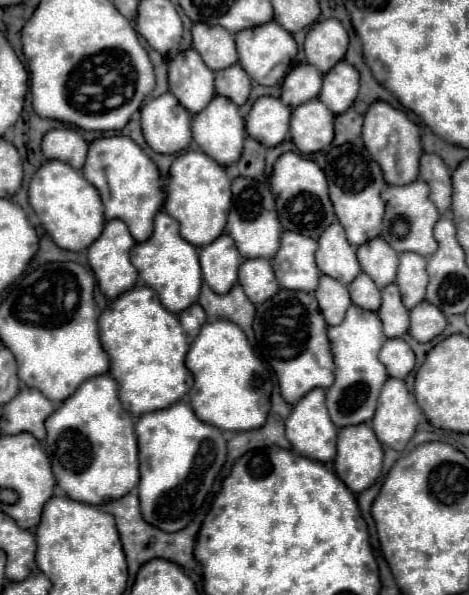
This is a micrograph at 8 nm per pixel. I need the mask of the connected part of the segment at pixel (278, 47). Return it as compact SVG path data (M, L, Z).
M276 21L236 33L236 49L240 55L238 63L244 65L244 71L256 83L268 85L268 87L276 85L286 75L286 71L290 69L290 65L296 57L296 41L294 41L292 33L288 33L286 29L280 29L280 25L276 25Z

